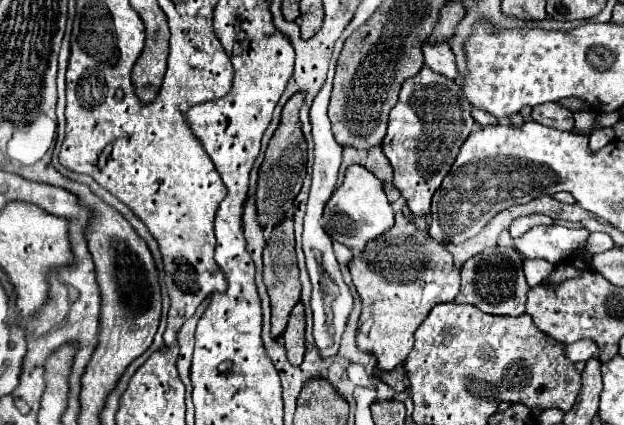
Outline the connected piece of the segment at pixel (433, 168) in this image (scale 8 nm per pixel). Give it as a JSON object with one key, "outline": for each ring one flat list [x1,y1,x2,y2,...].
{"outline":[[423,67,413,79,403,83,399,101,391,109,389,129,381,149,391,161,393,185,401,191,413,215,429,213,433,191,437,191,443,177,449,173,461,143,465,143,473,129,475,119,471,117,469,101,461,95,461,87,453,79]]}

